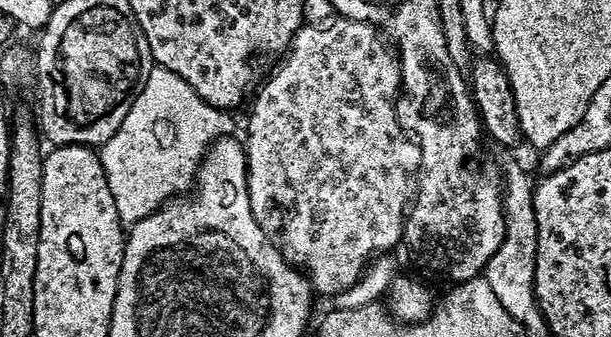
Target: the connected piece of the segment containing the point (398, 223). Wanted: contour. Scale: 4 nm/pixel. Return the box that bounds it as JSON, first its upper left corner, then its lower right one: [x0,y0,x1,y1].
[244,17,420,297]

